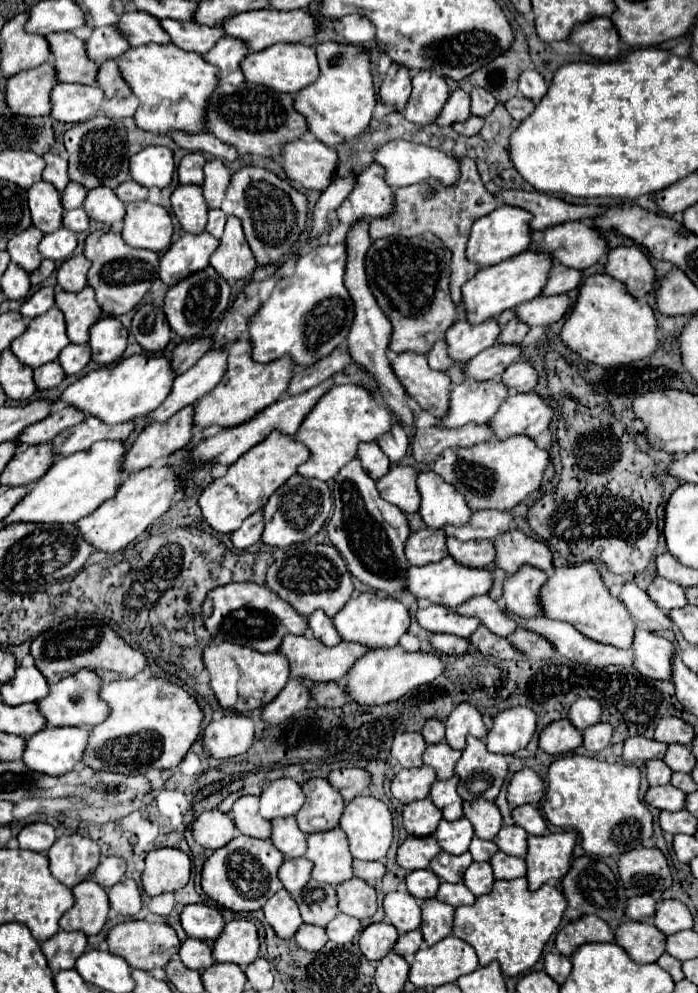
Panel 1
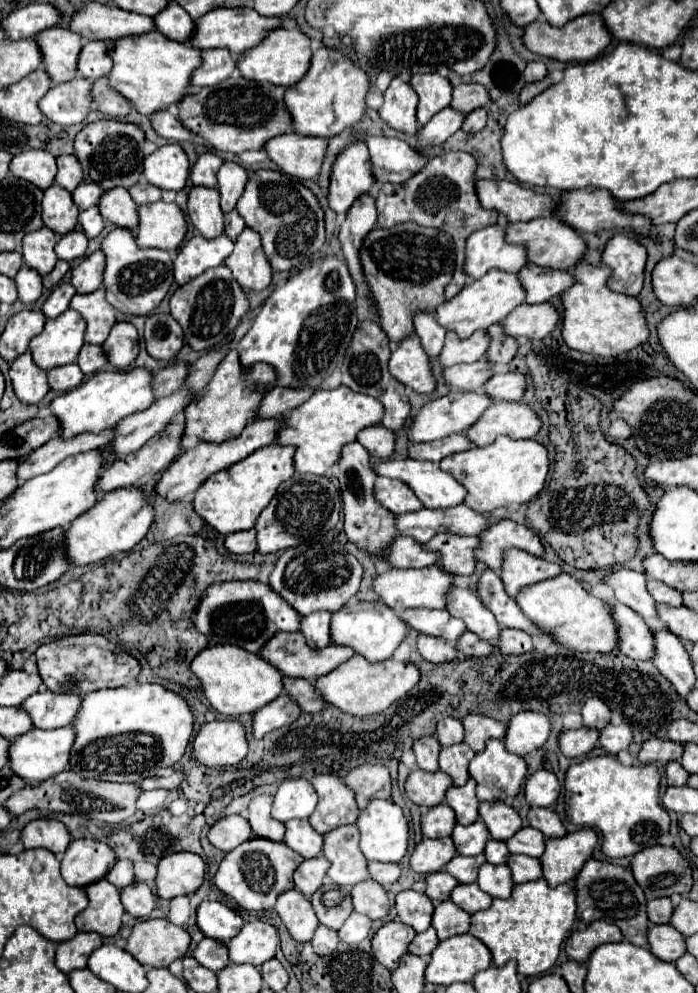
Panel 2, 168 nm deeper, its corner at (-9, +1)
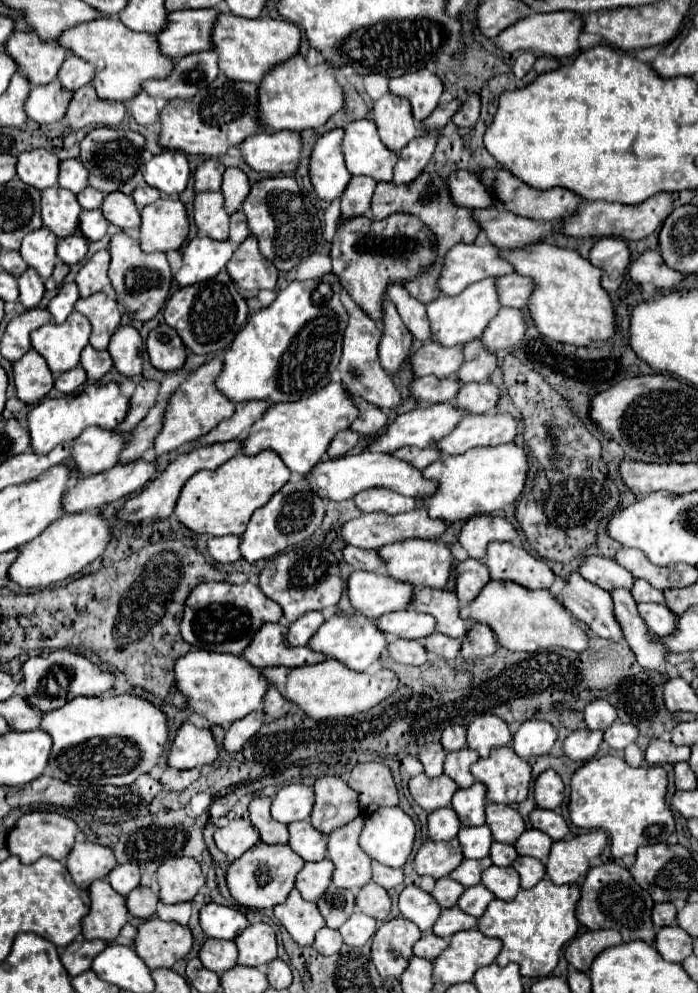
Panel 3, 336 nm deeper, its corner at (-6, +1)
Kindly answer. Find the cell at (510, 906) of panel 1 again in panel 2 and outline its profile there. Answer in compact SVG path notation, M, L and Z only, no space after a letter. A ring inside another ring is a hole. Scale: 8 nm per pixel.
M544 879L514 885L510 899L494 899L488 909L470 917L470 933L480 939L492 953L496 967L506 961L518 961L518 973L536 977L548 971L560 953L560 945L576 919L576 891L570 885L548 887Z

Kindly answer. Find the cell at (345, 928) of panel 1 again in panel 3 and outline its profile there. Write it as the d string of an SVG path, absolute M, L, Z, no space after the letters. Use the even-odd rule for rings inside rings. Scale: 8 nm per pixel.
M353 913L341 927L339 933L347 945L365 945L377 931L377 921L365 913Z

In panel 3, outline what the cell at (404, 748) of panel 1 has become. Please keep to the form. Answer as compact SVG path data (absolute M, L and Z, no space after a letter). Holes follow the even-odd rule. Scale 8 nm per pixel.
M427 743L419 751L419 761L425 765L425 773L429 777L439 777L443 773L443 761L445 761L445 751L441 743Z

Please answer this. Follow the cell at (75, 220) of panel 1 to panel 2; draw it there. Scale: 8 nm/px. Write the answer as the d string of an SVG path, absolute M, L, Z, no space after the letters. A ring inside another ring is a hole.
M96 207L80 211L80 215L78 215L78 229L82 229L82 233L88 235L88 239L96 237L104 229L104 219L102 219L100 211Z

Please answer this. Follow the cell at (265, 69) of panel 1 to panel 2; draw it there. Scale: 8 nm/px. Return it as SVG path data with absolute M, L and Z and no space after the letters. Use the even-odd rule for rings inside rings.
M278 29L270 33L258 47L252 47L250 51L244 51L236 59L236 67L242 77L258 81L258 83L272 83L272 85L282 85L282 87L292 87L298 83L306 71L310 69L310 59L312 59L312 49L310 49L310 39L298 31L298 29Z

